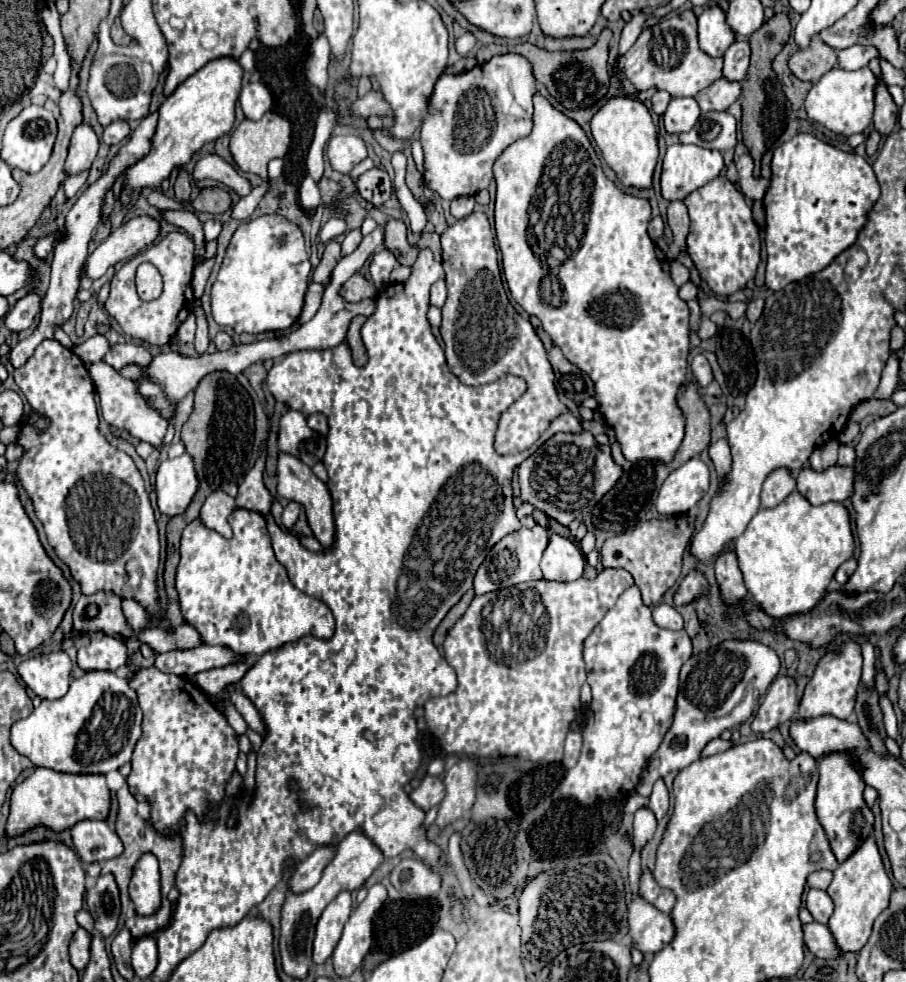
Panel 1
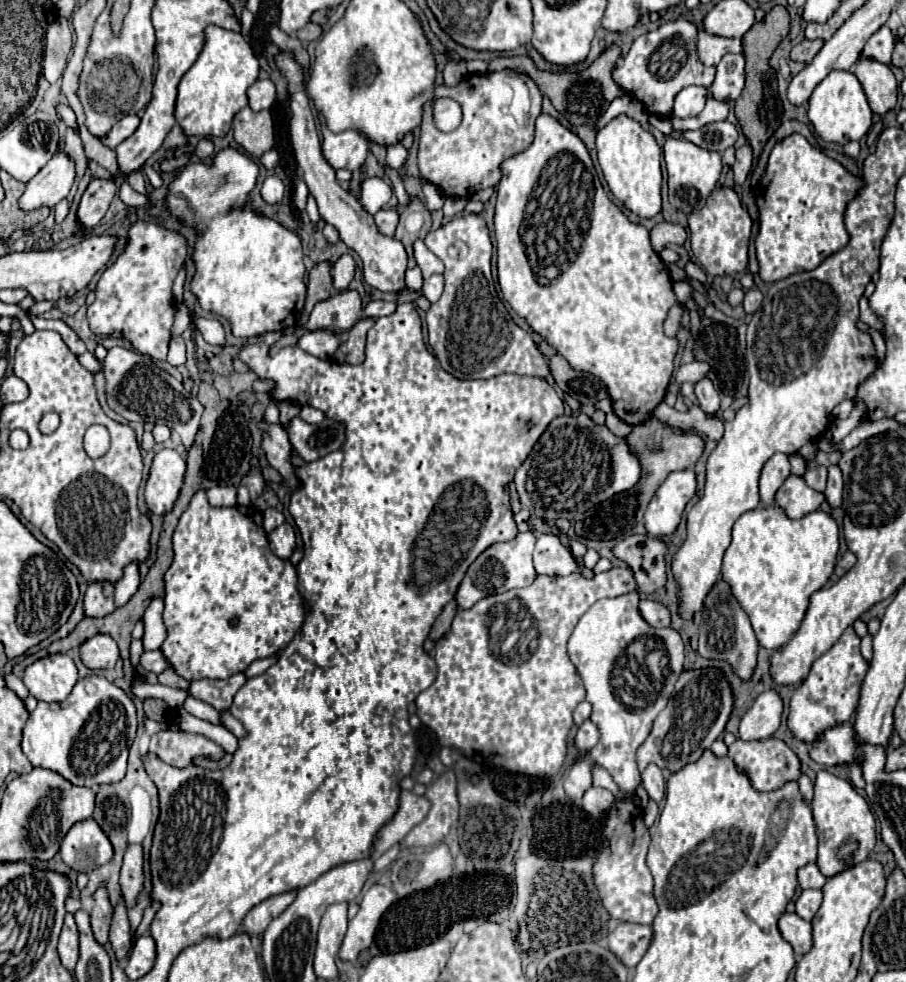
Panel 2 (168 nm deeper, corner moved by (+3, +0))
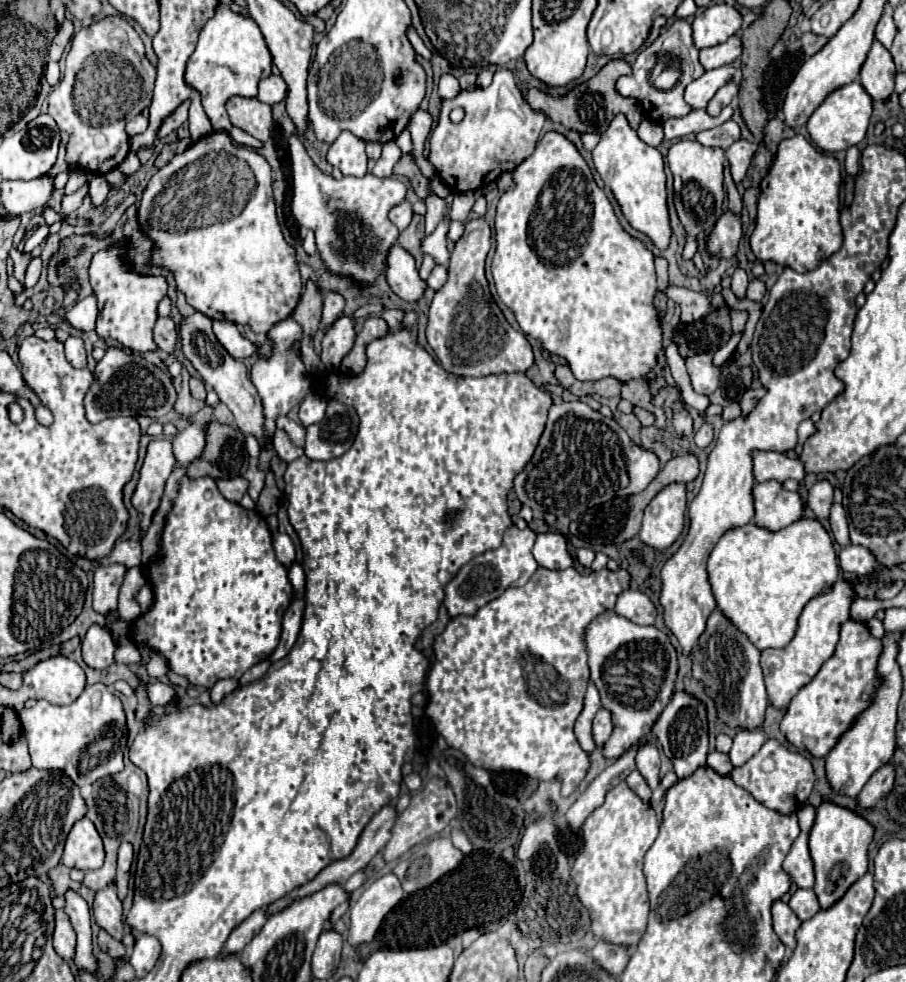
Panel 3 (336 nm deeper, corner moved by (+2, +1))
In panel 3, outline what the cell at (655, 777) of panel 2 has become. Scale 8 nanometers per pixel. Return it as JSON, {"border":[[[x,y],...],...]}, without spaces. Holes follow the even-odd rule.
{"border":[[[644,744],[638,750],[636,766],[652,790],[660,784],[660,752],[654,744]]]}

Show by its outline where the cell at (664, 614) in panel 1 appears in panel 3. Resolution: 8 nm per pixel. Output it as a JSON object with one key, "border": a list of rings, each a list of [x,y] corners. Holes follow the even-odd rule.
{"border":[[[626,590],[618,596],[614,612],[632,620],[634,624],[654,624],[656,606],[654,602],[640,590]]]}

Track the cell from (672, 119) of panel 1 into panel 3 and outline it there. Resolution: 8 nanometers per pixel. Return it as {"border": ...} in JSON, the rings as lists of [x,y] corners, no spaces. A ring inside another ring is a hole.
{"border":[[[722,66],[722,68],[716,68],[716,70],[708,70],[704,76],[700,76],[698,80],[694,80],[686,86],[686,92],[684,92],[686,104],[694,110],[706,108],[706,104],[716,94],[716,90],[720,86],[724,86],[724,82],[728,82],[734,76],[736,76],[734,66]]]}

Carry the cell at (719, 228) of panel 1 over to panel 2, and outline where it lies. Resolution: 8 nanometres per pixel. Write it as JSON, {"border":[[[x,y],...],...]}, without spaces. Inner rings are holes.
{"border":[[[715,189],[701,211],[689,215],[691,253],[709,275],[733,275],[747,269],[747,249],[751,237],[751,217],[743,211],[733,189]]]}

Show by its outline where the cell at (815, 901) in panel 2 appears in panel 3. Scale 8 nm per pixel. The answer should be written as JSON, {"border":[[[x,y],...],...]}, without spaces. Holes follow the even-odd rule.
{"border":[[[798,890],[796,894],[792,894],[788,904],[790,904],[790,908],[796,912],[796,916],[800,920],[808,920],[820,910],[818,896],[814,894],[814,890]]]}

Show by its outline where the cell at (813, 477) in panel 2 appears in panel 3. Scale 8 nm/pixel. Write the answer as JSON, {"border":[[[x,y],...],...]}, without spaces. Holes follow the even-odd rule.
{"border":[[[818,480],[810,490],[808,490],[808,506],[814,510],[816,518],[828,518],[830,504],[834,500],[834,488],[828,480]]]}

